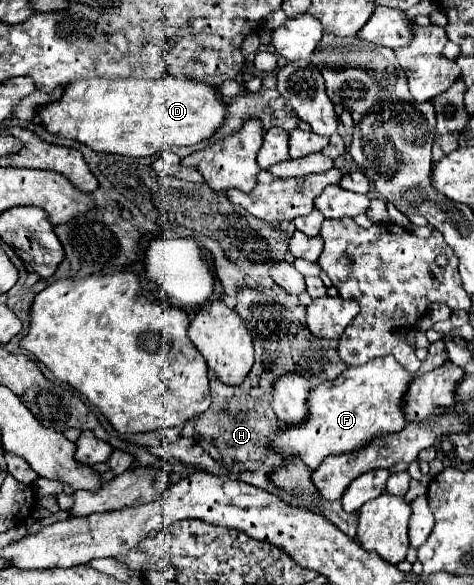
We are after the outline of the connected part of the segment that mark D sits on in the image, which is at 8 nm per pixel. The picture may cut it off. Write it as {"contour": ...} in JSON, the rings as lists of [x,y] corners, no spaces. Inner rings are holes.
{"contour":[[[165,74],[161,80],[135,80],[135,78],[79,78],[69,82],[63,96],[55,102],[49,102],[37,110],[41,124],[47,132],[77,140],[89,146],[95,152],[111,152],[131,158],[151,156],[171,146],[195,146],[207,140],[225,120],[225,106],[213,86],[203,82],[193,82],[189,78],[173,78]]]}

